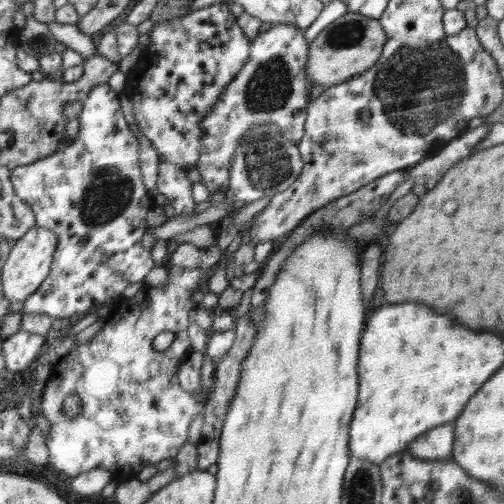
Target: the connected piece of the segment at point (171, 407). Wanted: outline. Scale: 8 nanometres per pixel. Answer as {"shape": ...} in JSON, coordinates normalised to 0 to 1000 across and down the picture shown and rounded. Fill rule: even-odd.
{"shape":[[[329,524],[335,542],[333,563],[325,569],[298,569],[290,563],[278,579],[258,591],[242,591],[206,637],[206,649],[169,681],[151,685],[119,710],[83,776],[83,821],[99,837],[95,853],[97,921],[135,946],[202,929],[218,937],[220,954],[242,960],[268,950],[278,935],[298,921],[312,923],[325,911],[349,913],[353,893],[369,881],[373,851],[381,835],[407,817],[397,780],[369,778],[351,752],[355,730],[369,718],[381,683],[373,675],[373,623],[389,611],[377,595],[403,536]],[[337,655],[347,663],[339,685],[325,696],[308,696],[302,679],[317,659]],[[141,782],[163,796],[163,821],[133,835],[123,821],[123,802]]]}

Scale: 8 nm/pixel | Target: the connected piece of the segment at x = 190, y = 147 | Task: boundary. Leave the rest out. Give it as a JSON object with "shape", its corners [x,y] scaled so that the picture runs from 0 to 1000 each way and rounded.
{"shape":[[[452,4],[427,6],[345,38],[300,48],[296,56],[302,67],[296,85],[282,97],[278,121],[260,143],[248,147],[248,185],[262,198],[276,258],[302,282],[315,310],[325,310],[329,321],[363,333],[387,333],[393,312],[399,310],[399,272],[407,270],[399,244],[494,119],[500,79],[480,67],[480,56],[468,48],[468,32],[460,32],[452,20]]]}

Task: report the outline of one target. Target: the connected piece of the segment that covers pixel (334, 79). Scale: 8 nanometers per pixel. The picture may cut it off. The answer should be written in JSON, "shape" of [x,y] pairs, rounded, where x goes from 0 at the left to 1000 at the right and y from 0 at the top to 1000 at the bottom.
{"shape":[[[706,24],[675,30],[651,48],[617,83],[609,147],[643,179],[687,163],[694,153],[714,151],[746,127],[770,87],[770,69],[754,40],[728,36]]]}

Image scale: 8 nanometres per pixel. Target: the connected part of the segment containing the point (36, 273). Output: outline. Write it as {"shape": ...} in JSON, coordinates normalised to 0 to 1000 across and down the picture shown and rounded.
{"shape":[[[65,448],[44,472],[22,490],[16,512],[2,532],[2,558],[10,589],[20,597],[52,595],[67,583],[95,548],[103,528],[105,504],[111,500],[115,472],[103,456],[81,448]]]}

